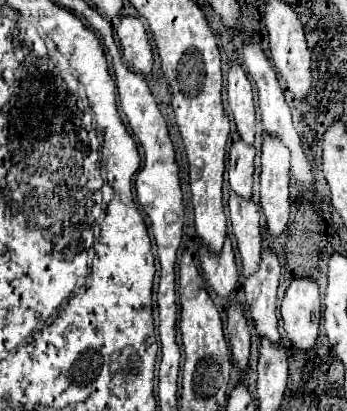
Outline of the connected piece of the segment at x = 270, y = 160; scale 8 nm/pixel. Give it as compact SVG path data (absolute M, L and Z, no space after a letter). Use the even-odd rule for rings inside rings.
M264 131L262 141L262 173L260 173L260 205L268 221L268 233L280 237L290 217L290 149Z

